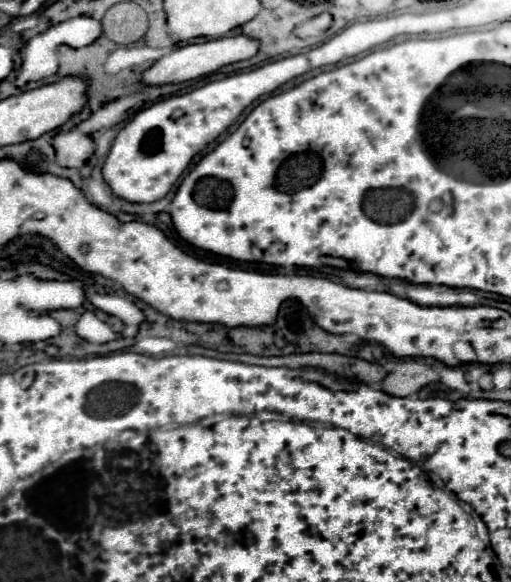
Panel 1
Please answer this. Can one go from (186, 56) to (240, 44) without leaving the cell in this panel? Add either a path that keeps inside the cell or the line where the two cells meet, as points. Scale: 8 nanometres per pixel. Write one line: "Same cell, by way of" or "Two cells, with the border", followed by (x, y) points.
Same cell, by way of (213, 58)

